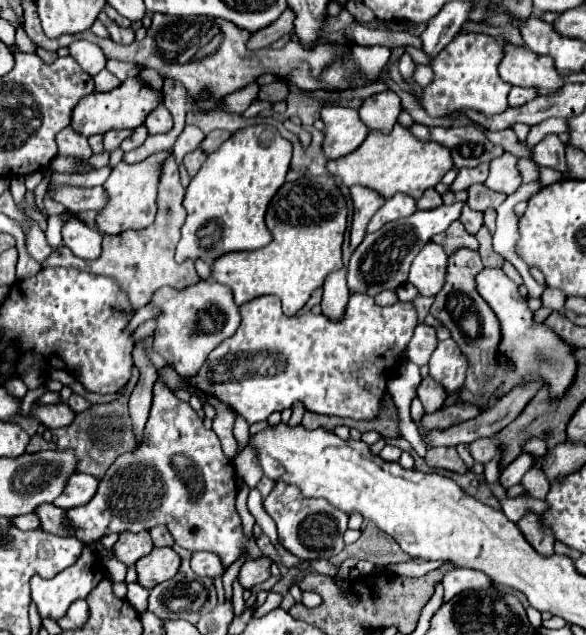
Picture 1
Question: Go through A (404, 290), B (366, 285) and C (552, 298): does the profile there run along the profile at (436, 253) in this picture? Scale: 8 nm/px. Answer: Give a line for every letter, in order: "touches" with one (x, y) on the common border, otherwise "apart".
A: touches (414, 286)
B: touches (415, 257)
C: apart

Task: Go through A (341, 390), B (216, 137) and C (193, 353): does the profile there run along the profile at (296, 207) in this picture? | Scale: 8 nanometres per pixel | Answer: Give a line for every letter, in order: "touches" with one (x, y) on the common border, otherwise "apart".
A: touches (273, 295)
B: apart
C: touches (229, 287)

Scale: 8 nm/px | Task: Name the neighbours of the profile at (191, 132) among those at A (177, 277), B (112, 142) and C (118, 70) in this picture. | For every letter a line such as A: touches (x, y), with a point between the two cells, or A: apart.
A: touches (174, 159)
B: apart
C: apart

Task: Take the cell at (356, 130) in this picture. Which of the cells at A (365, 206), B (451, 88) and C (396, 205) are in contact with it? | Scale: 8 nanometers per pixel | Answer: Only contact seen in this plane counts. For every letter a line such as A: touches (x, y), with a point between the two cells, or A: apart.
A: apart
B: apart
C: apart

